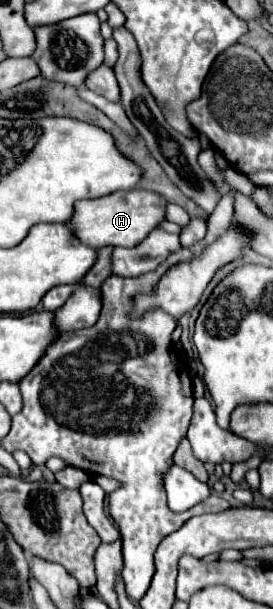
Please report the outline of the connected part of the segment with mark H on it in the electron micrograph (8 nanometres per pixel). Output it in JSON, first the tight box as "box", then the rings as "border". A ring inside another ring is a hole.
{"box":[68,189,168,249],"border":[[[144,189],[114,191],[114,193],[98,197],[98,199],[78,201],[76,213],[68,223],[74,227],[78,239],[86,241],[94,249],[100,249],[106,245],[134,247],[142,239],[146,239],[146,235],[152,229],[160,227],[160,223],[164,221],[164,215],[166,215],[166,205],[168,205],[168,201],[154,191],[144,191]]]}

